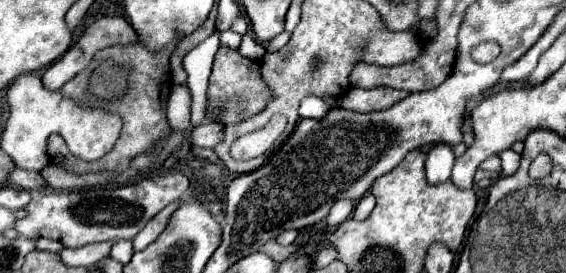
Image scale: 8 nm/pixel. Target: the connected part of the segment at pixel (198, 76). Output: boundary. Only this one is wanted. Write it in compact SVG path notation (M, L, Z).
M216 30L205 42L193 48L183 60L183 66L187 70L187 86L191 88L191 96L193 96L193 110L191 110L193 126L199 126L205 120L209 74L219 47L220 32Z

